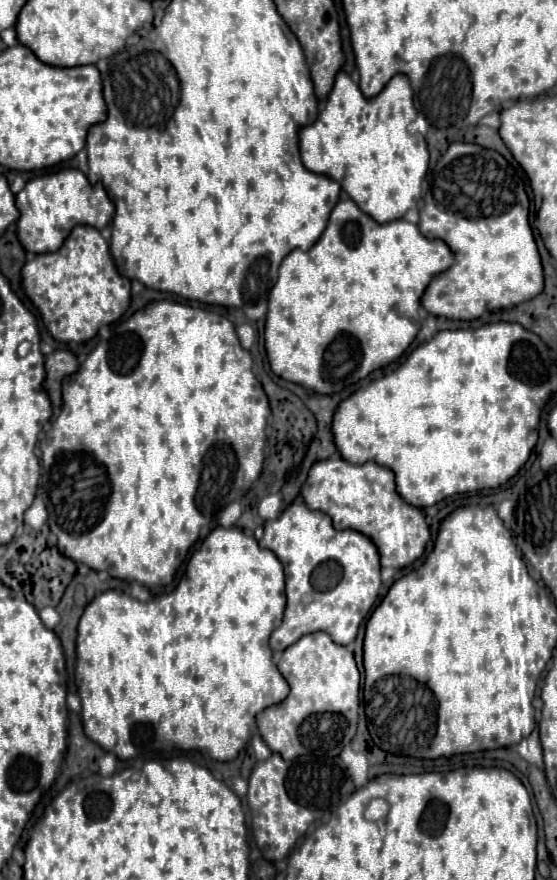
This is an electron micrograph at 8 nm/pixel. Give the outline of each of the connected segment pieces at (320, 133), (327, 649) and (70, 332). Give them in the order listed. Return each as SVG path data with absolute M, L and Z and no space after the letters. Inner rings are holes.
M341 71L317 121L299 133L301 161L311 173L337 181L375 221L395 221L421 205L421 181L429 167L425 137L407 131L415 117L413 89L405 75L395 75L377 97L365 99L357 83Z
M319 631L303 635L297 643L287 647L277 667L287 679L291 693L283 703L267 707L257 715L263 741L287 761L315 751L337 757L357 731L359 669L353 653L331 641L327 633Z
M79 225L55 253L37 255L25 263L23 287L39 309L49 333L63 343L85 343L105 325L121 319L131 303L131 281L121 277L109 253L109 243L89 225Z

